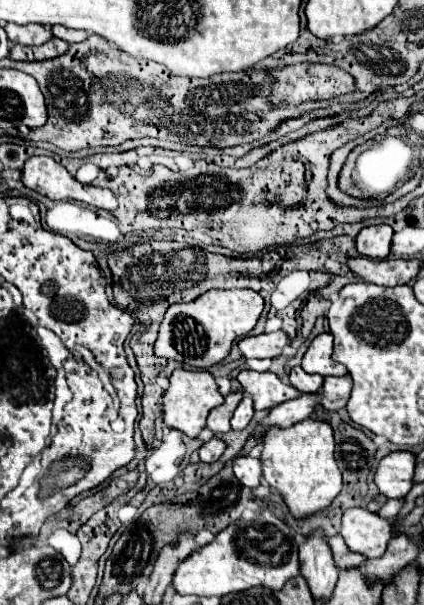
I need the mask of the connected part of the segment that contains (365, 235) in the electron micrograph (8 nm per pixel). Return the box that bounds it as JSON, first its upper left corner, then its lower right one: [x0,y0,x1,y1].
[357,225,393,259]

